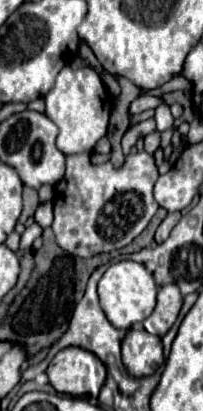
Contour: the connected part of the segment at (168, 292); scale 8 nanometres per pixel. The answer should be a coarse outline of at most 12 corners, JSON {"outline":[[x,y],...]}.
{"outline":[[176,284],[160,286],[158,304],[143,321],[164,336],[178,318],[182,294]]}

